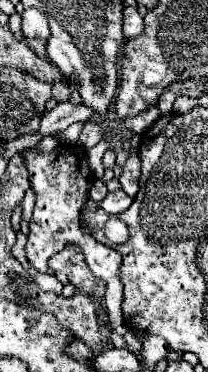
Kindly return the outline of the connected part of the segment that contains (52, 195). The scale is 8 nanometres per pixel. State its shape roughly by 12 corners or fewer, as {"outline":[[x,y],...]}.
{"outline":[[78,145],[24,153],[36,205],[26,259],[74,243],[106,281],[106,313],[124,335],[120,253],[80,227],[90,167]]}

